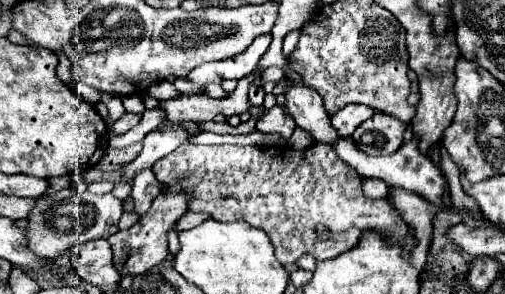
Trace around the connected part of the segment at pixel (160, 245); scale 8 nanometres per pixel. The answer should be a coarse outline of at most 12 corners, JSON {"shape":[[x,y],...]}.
{"shape":[[185,190],[161,192],[109,238],[119,274],[161,264],[167,232],[187,212]]}

